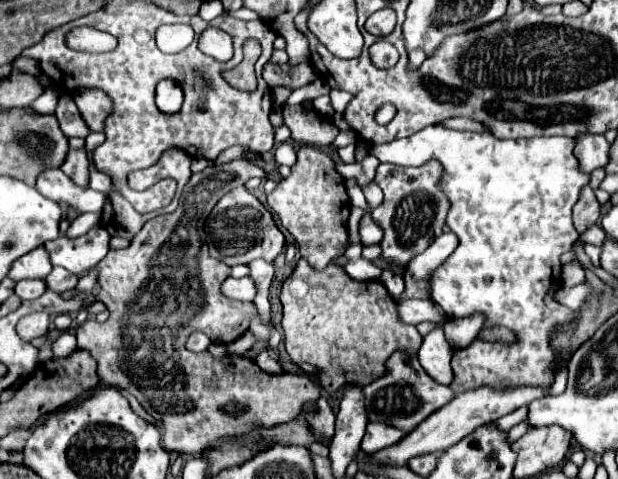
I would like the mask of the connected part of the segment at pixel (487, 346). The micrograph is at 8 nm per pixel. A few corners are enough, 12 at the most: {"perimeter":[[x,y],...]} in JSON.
{"perimeter":[[439,124],[371,146],[443,164],[459,246],[431,298],[475,338],[451,388],[551,384],[559,256],[591,174],[567,136]]}

